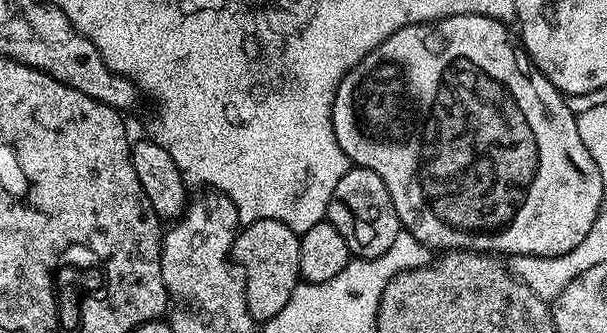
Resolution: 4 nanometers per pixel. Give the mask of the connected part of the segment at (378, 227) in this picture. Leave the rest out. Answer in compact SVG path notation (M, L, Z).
M350 166L347 174L343 174L343 178L339 178L339 186L335 186L335 194L331 194L327 220L328 223L335 226L335 230L339 230L339 234L343 234L343 242L347 242L350 253L363 260L379 258L379 254L387 254L387 250L391 250L391 242L395 242L395 238L403 230L399 214L395 214L395 202L391 202L391 194L383 182L383 178L379 178L379 174L375 174L375 170L356 166Z

